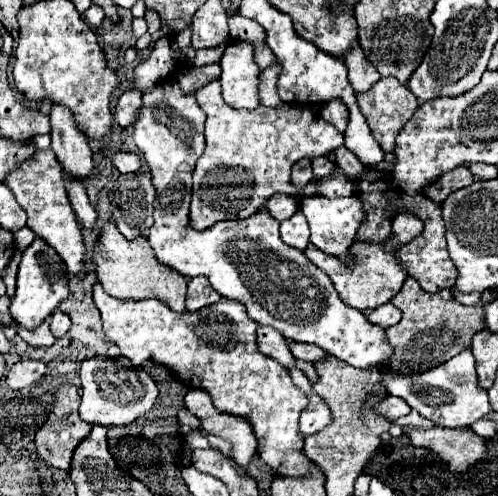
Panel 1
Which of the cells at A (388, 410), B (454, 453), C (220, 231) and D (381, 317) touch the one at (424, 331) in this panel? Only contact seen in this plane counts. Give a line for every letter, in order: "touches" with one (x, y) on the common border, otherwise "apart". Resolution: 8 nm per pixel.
A: apart
B: apart
C: touches (388, 344)
D: touches (399, 311)

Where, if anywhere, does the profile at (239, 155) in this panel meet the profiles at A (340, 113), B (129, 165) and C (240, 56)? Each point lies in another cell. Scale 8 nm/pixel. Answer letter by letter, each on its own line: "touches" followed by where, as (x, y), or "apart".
A: touches (328, 122)
B: apart
C: touches (232, 105)

